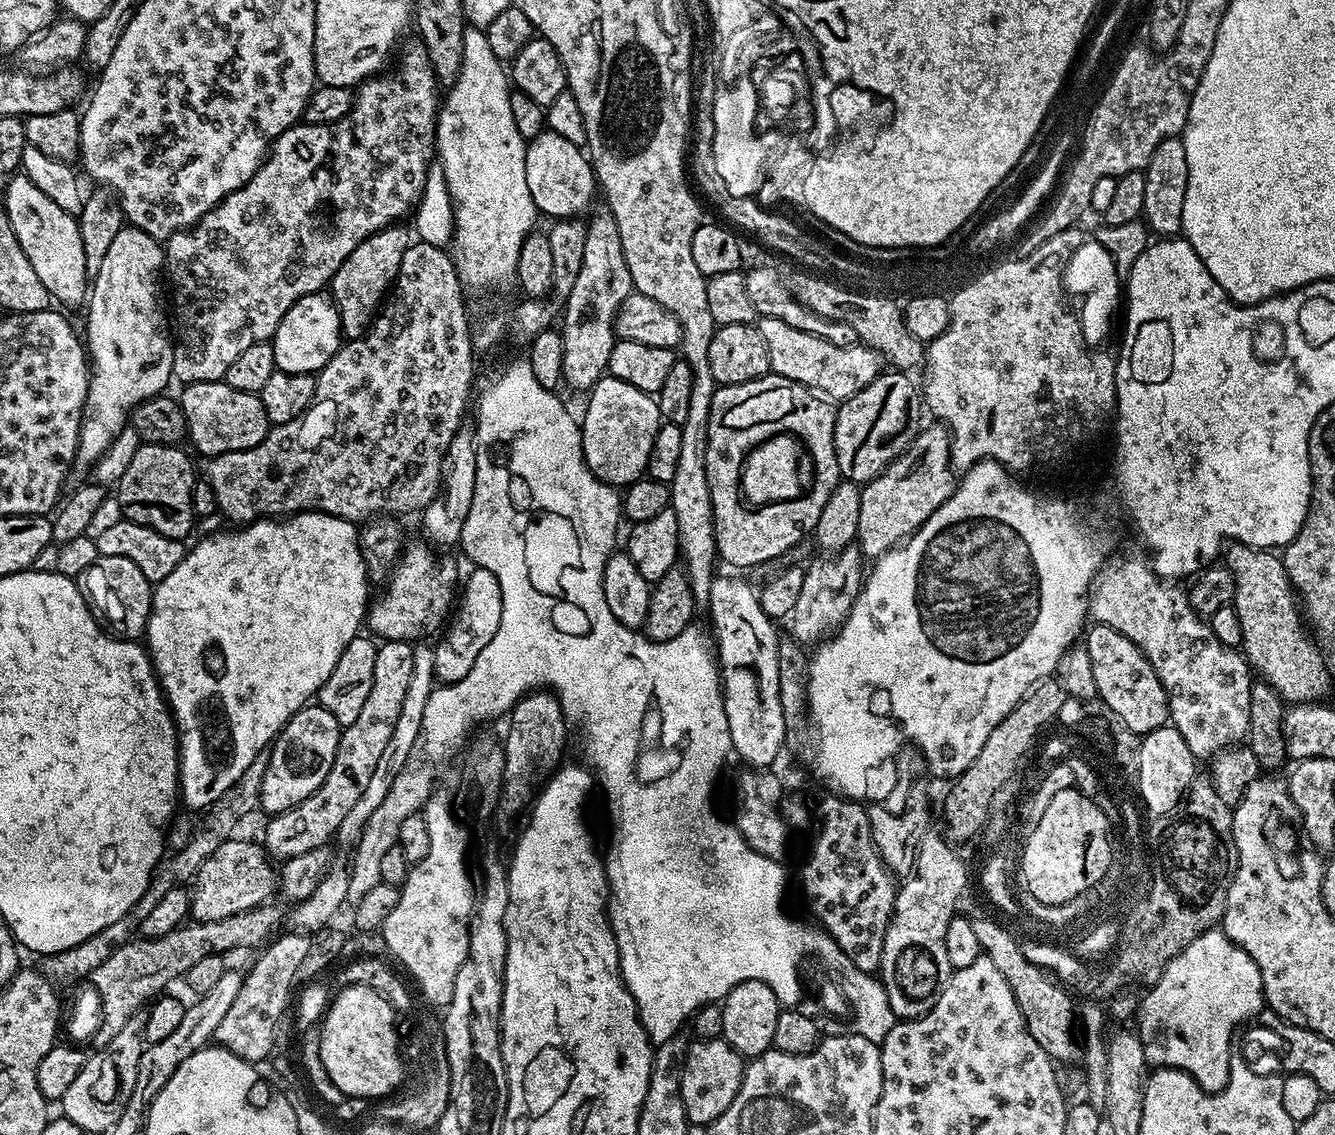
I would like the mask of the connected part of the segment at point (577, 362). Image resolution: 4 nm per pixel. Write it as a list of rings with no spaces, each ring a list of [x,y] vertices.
[[[606,206],[597,207],[587,221],[582,266],[575,269],[570,286],[570,298],[562,313],[564,338],[563,383],[572,388],[591,390],[605,375],[610,362],[610,350],[617,342],[616,315],[634,289],[630,270],[626,266],[617,220]]]

